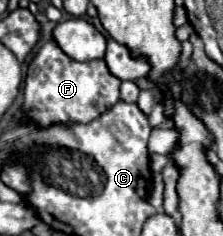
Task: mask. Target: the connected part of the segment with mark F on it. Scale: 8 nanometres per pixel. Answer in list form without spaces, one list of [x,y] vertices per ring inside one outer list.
[[[47,41],[27,67],[21,113],[37,127],[51,127],[55,123],[91,123],[119,101],[119,85],[121,81],[109,73],[103,59],[79,63],[69,59],[55,41]]]

